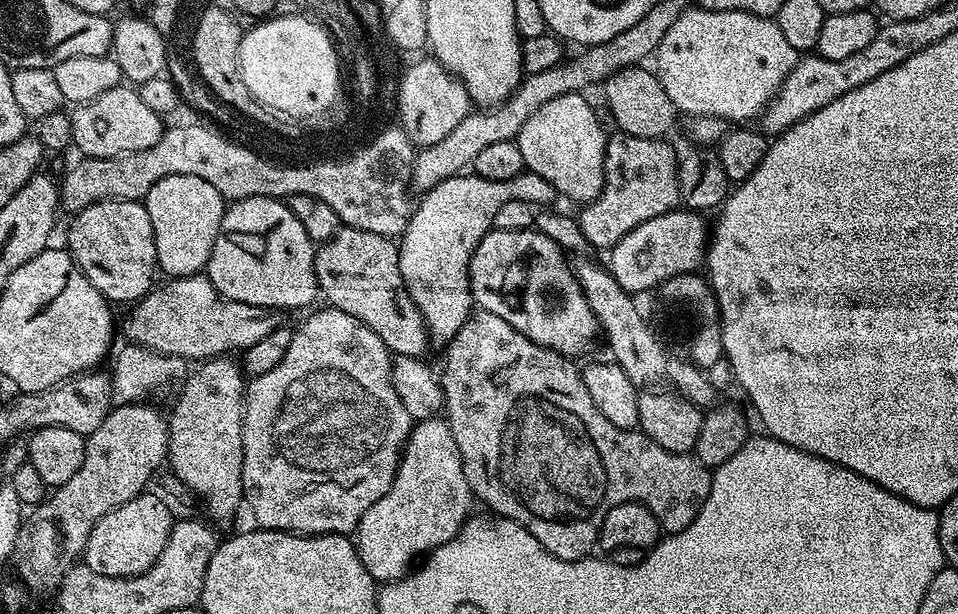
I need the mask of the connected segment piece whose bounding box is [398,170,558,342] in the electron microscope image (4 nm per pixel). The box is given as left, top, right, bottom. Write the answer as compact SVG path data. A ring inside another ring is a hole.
M522 171L514 178L506 178L502 182L494 182L490 178L482 178L475 174L461 174L446 178L446 182L438 182L429 192L419 197L418 203L412 212L410 222L406 226L404 235L399 237L400 269L404 279L404 288L410 294L410 298L416 304L417 310L422 314L424 325L428 328L429 337L433 341L447 342L462 330L462 326L468 321L468 317L474 311L474 301L470 288L470 258L482 242L487 232L493 231L492 223L494 214L505 202L526 202L533 206L552 206L558 200L558 194L550 182L542 178L542 174L534 174L530 171Z

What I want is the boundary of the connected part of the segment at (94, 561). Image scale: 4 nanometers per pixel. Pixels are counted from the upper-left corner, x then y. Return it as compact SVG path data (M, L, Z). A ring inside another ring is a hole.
M148 495L130 498L130 502L122 502L122 506L110 510L110 514L103 518L98 518L98 526L90 530L90 538L82 557L83 564L94 570L94 574L106 574L110 578L137 576L158 562L158 554L166 550L174 515L172 516L166 501Z

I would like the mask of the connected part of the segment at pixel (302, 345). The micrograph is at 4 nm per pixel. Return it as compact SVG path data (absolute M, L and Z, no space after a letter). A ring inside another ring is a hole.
M324 306L321 312L316 312L313 316L308 316L297 327L290 338L290 346L286 350L286 354L282 358L282 362L278 362L278 366L274 366L274 370L269 370L267 374L261 376L253 376L247 381L246 391L244 394L244 425L242 426L242 486L244 487L243 503L246 508L252 511L252 516L257 520L261 529L269 532L294 532L298 536L325 536L326 534L352 534L355 533L358 522L362 518L362 514L366 514L366 510L370 510L370 506L374 506L374 502L378 502L378 498L382 498L382 494L386 494L386 490L390 490L392 480L396 477L396 467L400 465L400 454L404 450L404 443L408 440L409 434L412 432L413 419L410 414L406 414L406 406L402 406L402 398L398 398L398 390L394 390L392 385L392 361L393 353L388 351L388 347L382 342L382 338L378 338L378 334L374 334L374 330L370 330L370 326L366 326L362 322L358 322L358 318L350 318L350 314L346 314L342 310L331 306Z

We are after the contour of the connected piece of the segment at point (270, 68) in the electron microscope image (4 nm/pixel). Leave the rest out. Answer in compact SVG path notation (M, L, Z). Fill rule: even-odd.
M280 16L277 20L268 18L257 23L257 28L252 28L249 32L247 29L240 37L240 73L250 94L266 109L273 113L285 112L288 118L295 118L306 110L325 108L330 93L336 92L336 74L342 65L338 49L329 36L328 29L315 19L304 16Z

